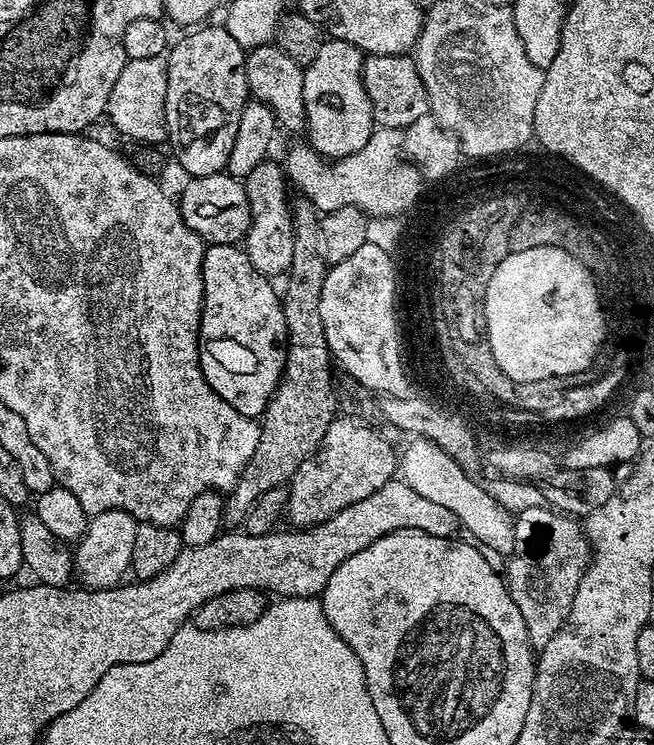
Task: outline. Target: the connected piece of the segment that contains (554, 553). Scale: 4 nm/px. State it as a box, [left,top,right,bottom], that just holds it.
[506,507,594,649]

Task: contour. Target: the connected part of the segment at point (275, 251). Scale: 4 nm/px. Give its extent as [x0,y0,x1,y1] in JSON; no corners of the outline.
[246,158,294,277]

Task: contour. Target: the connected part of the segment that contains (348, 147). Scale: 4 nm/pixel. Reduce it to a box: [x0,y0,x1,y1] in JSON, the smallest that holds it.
[304,38,374,157]

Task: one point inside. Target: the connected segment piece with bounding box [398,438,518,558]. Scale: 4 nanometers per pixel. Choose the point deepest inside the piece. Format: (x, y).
(436, 475)

